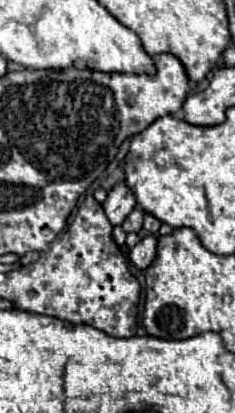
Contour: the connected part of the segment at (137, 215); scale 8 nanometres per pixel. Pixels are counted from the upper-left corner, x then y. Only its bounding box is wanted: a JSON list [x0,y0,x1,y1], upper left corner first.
[122,207,144,233]

